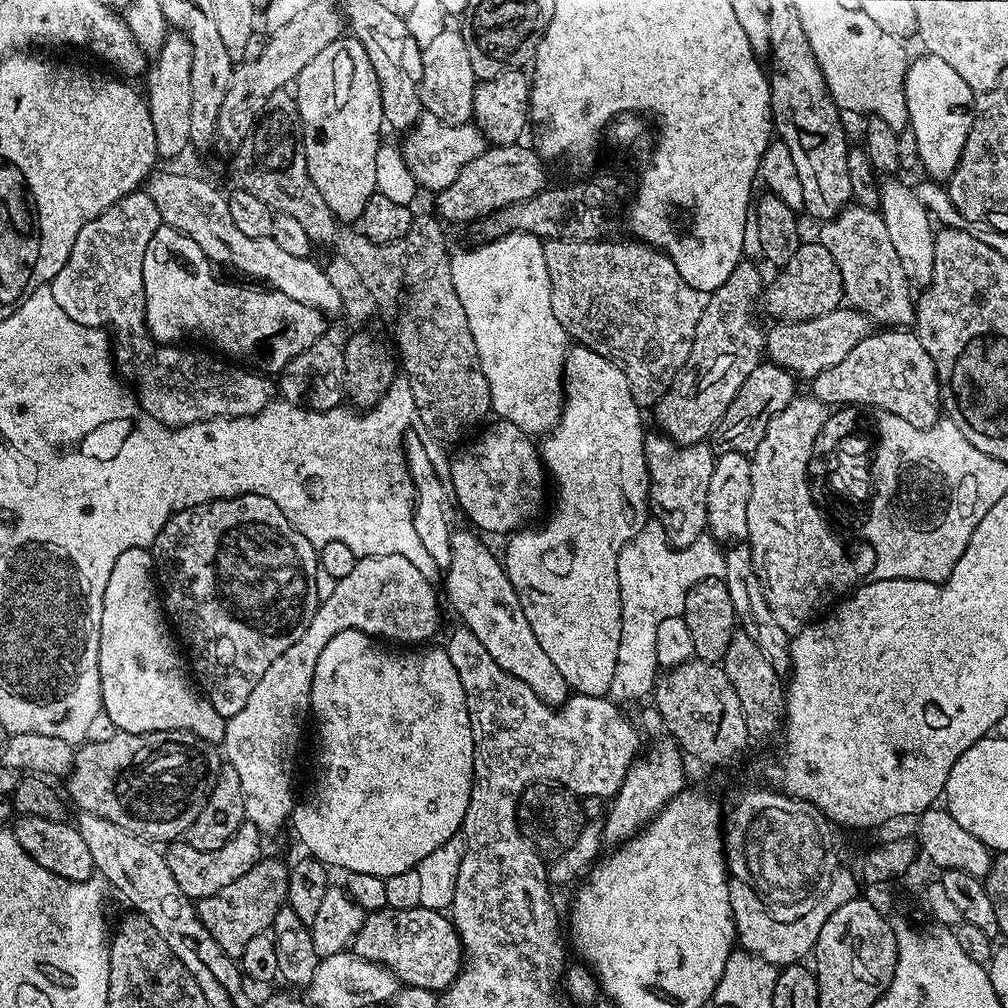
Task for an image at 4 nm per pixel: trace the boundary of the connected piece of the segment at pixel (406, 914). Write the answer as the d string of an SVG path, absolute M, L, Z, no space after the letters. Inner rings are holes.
M422 907L410 910L388 908L378 912L369 912L365 915L364 925L358 930L354 941L355 955L388 968L401 985L410 988L425 988L437 994L449 988L456 981L457 974L460 973L462 967L460 947L462 947L462 941L451 919L443 911Z

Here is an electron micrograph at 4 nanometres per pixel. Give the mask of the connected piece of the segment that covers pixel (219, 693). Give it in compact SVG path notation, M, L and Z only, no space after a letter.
M248 492L244 496L228 496L225 500L210 500L206 504L199 504L175 514L162 526L158 538L152 543L152 563L154 576L158 581L159 591L162 593L162 607L178 637L179 643L186 649L186 660L190 665L191 675L195 683L202 689L203 695L218 710L222 717L233 716L246 706L246 698L250 698L254 686L258 686L262 674L282 650L294 646L294 642L302 634L310 615L308 595L312 592L312 568L314 572L314 549L310 541L298 531L286 518L286 514L270 498Z

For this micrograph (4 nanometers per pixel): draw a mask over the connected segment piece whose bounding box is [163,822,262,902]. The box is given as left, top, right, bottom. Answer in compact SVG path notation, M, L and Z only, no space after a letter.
M245 822L226 842L226 846L218 846L218 850L194 850L187 842L172 842L163 849L166 866L170 866L170 874L174 874L174 882L178 882L178 890L186 894L193 902L198 902L210 894L218 894L230 882L242 878L255 864L260 863L260 840L262 834L254 825Z

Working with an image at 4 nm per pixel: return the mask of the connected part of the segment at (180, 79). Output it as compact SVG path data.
M175 30L165 35L160 51L155 53L156 65L147 73L148 113L154 122L154 142L156 155L168 160L180 156L190 148L190 42Z

